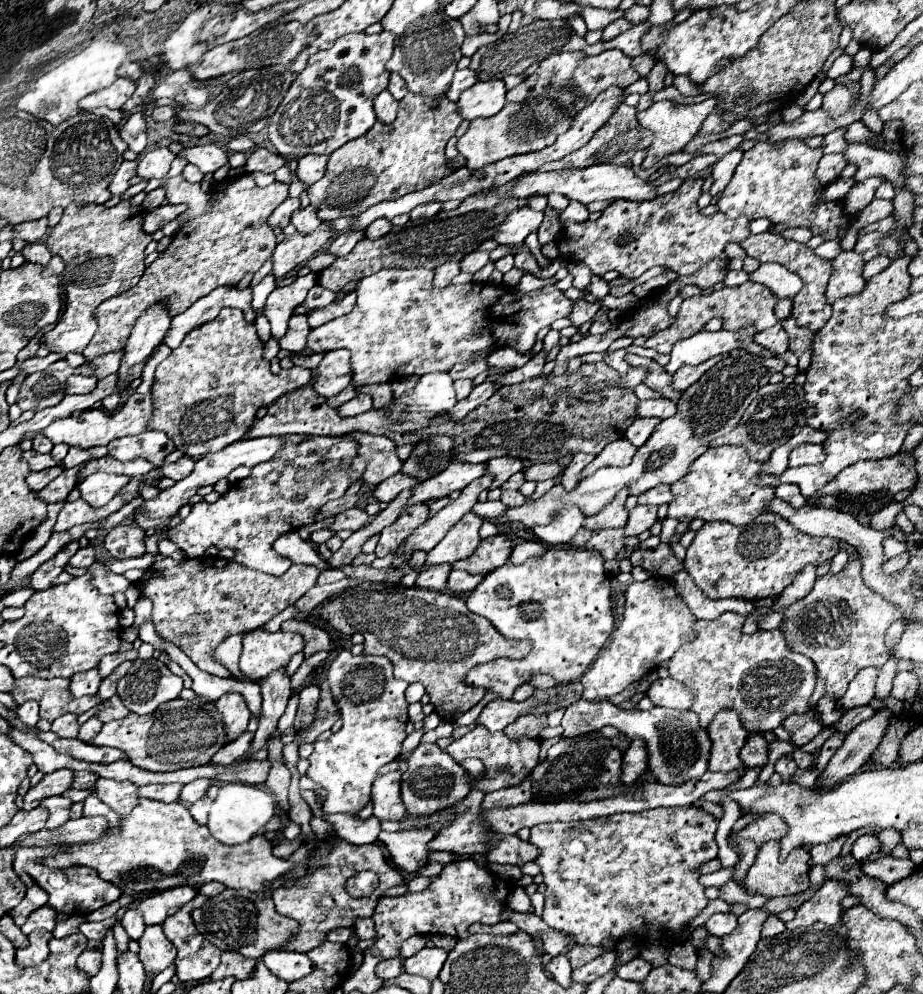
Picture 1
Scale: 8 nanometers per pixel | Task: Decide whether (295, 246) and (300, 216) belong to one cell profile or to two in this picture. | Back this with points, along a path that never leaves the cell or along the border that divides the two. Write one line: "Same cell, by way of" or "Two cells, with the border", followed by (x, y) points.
Two cells, with the border (297, 232), (306, 235), (311, 234), (311, 232), (314, 232), (322, 223)

